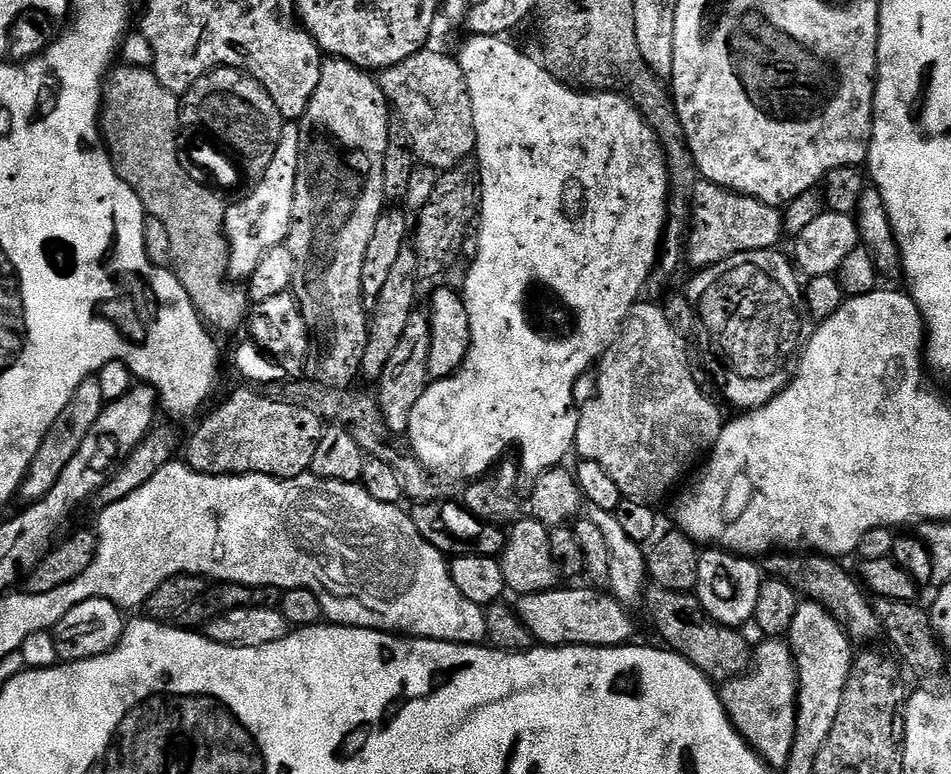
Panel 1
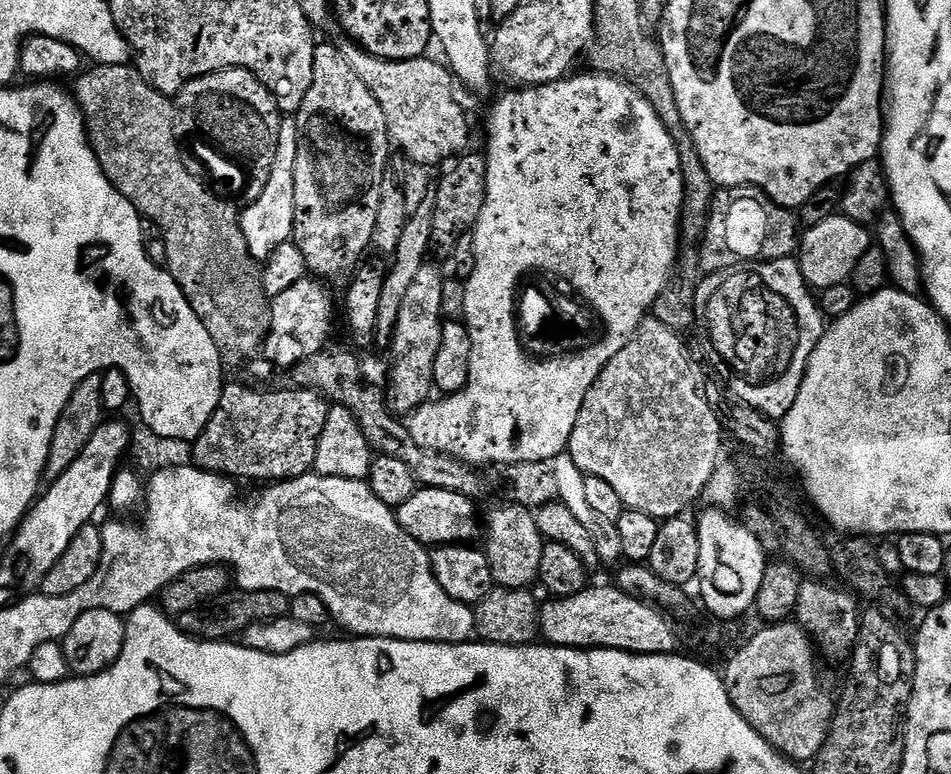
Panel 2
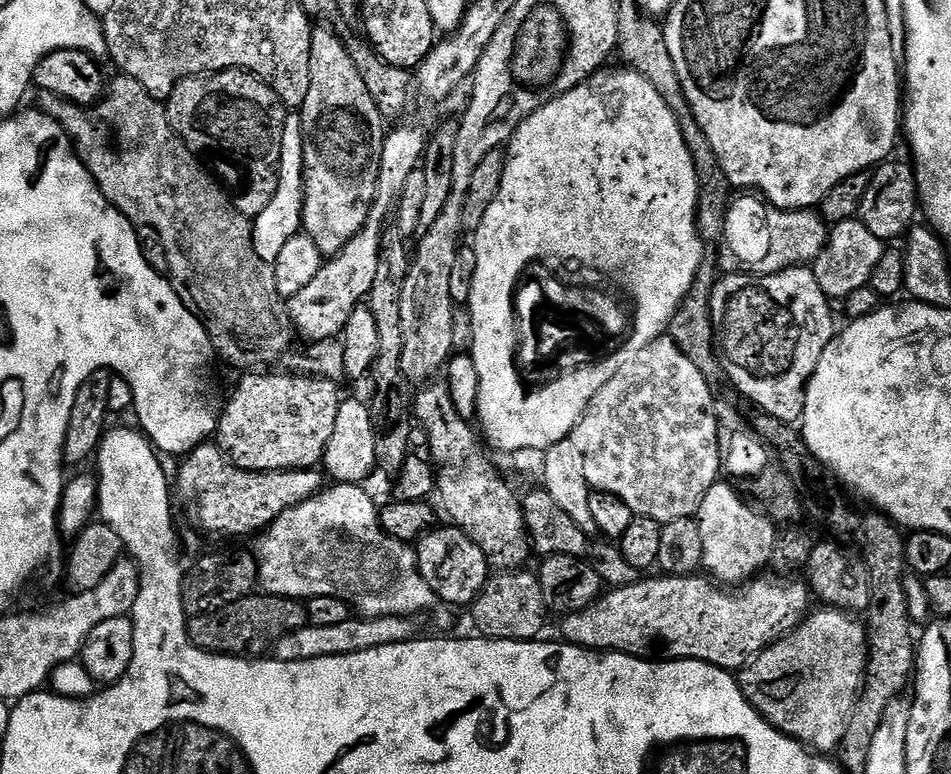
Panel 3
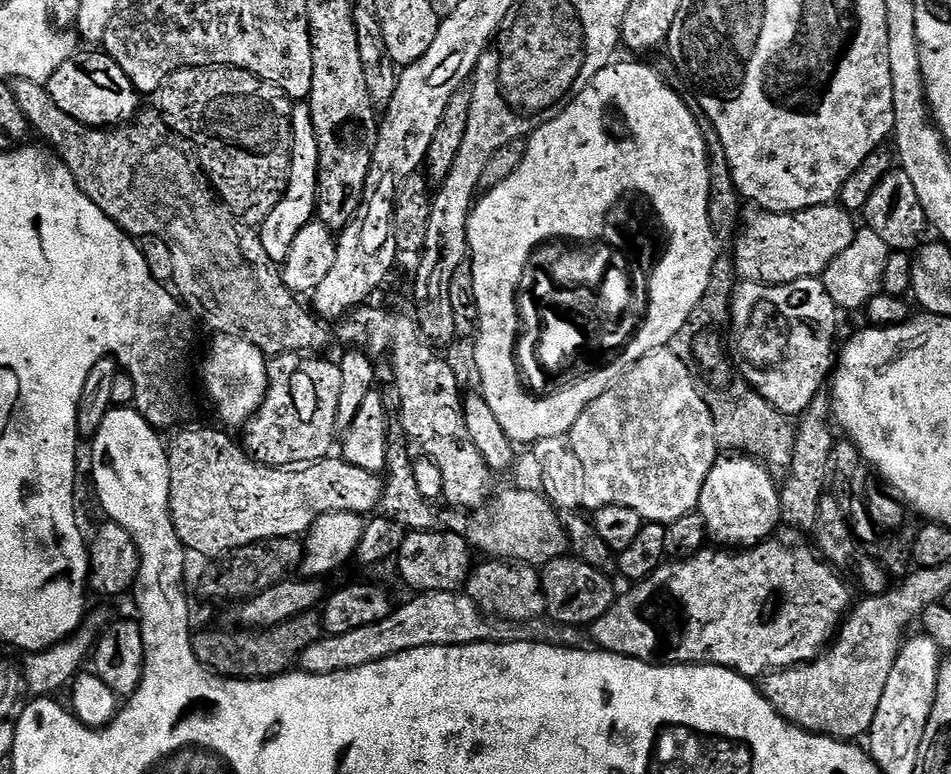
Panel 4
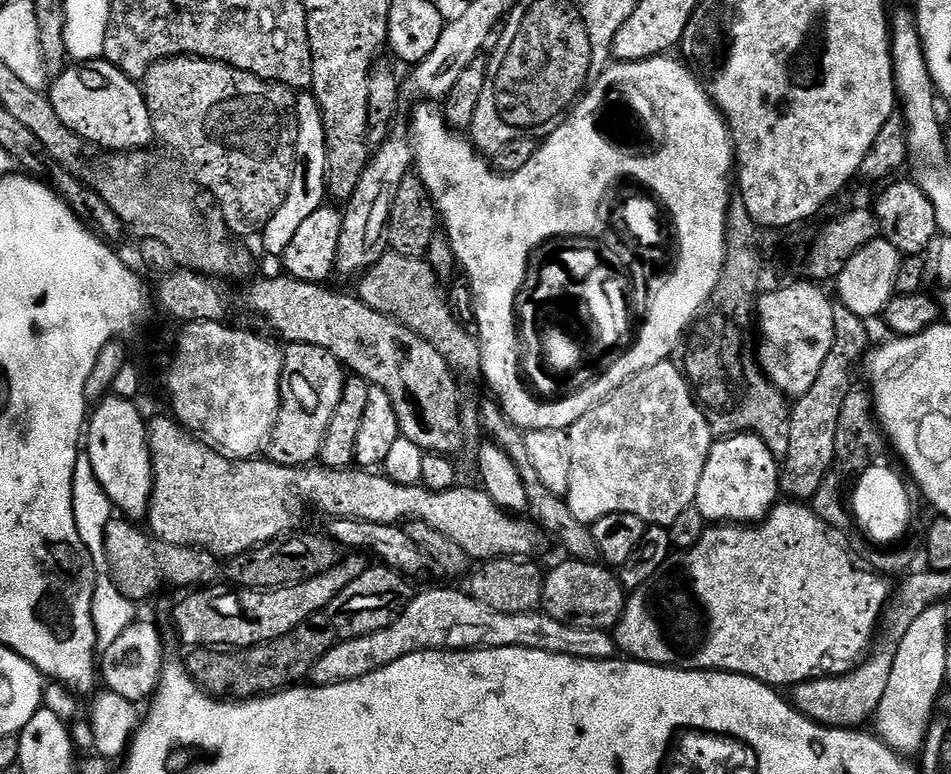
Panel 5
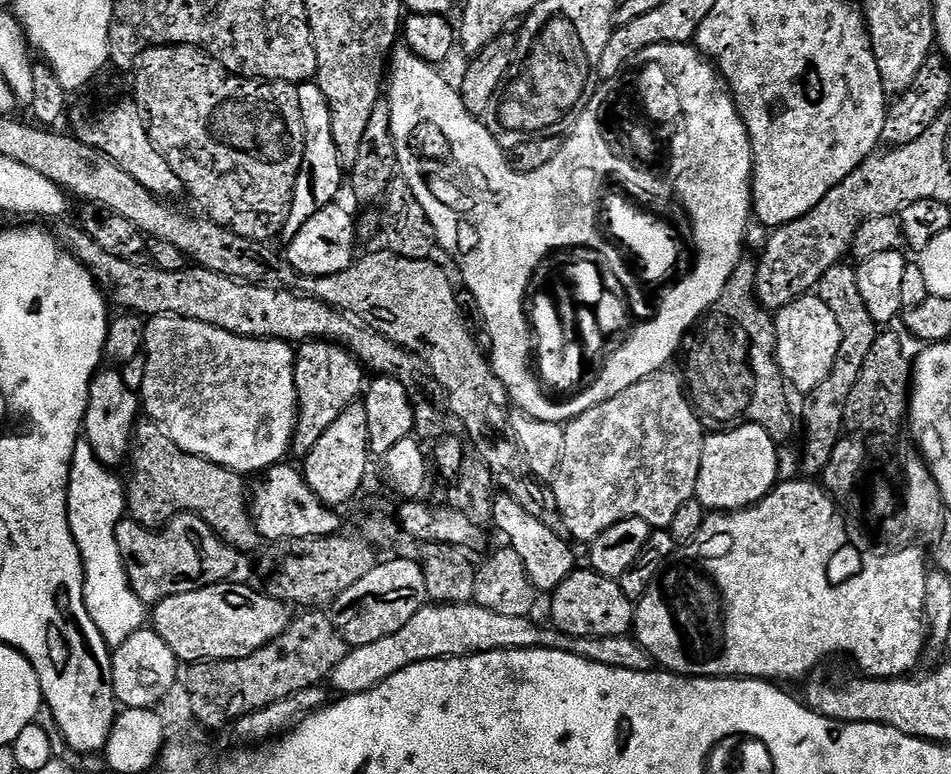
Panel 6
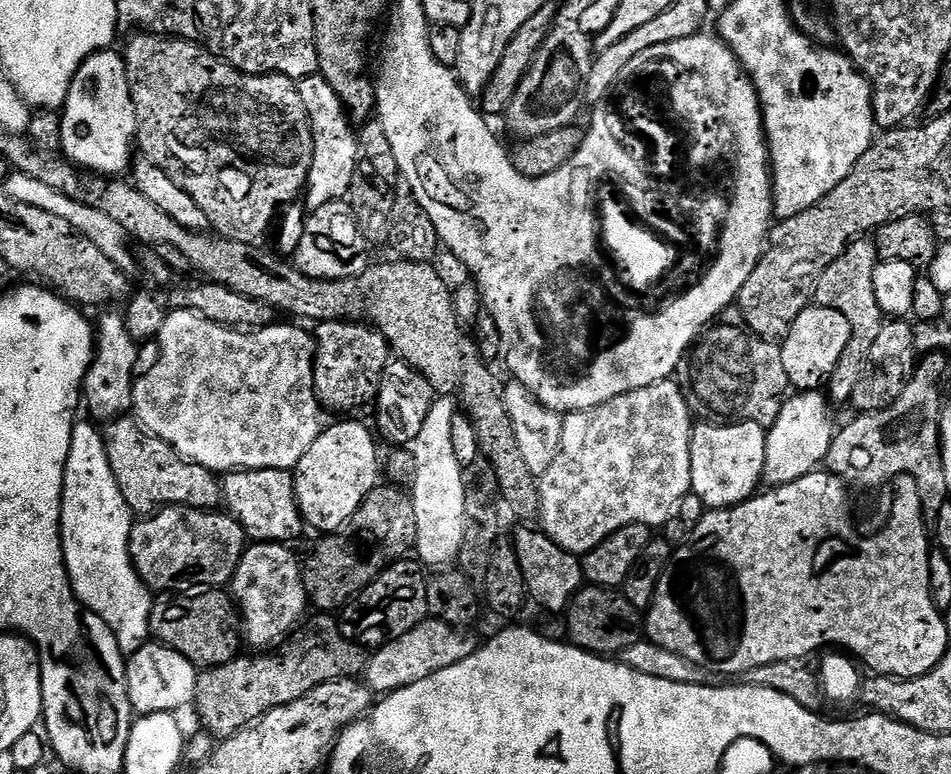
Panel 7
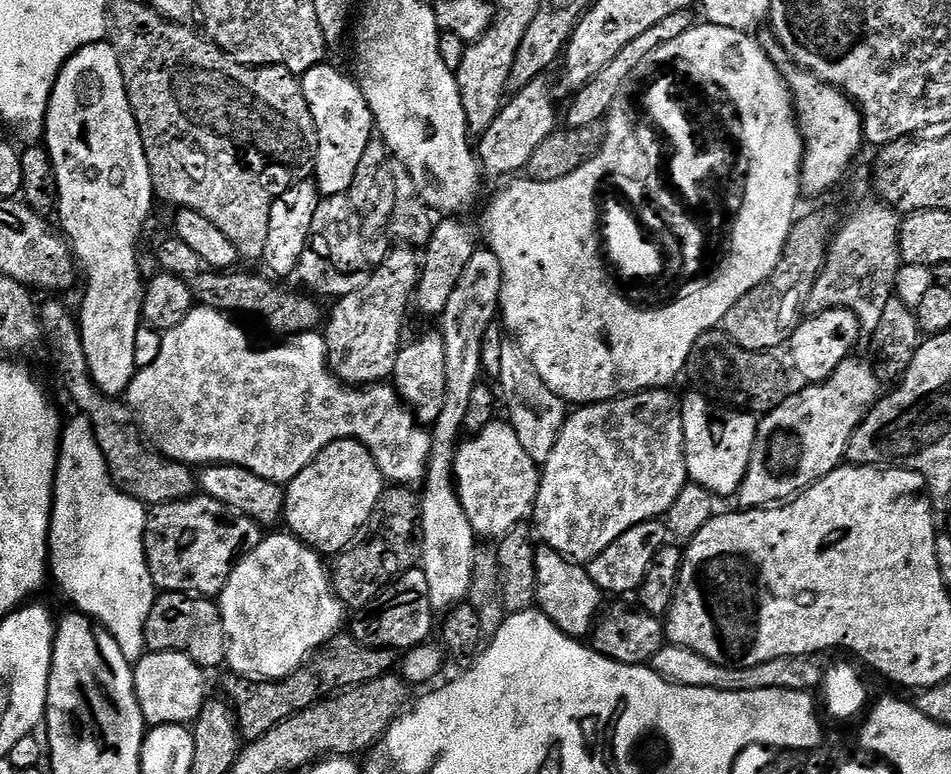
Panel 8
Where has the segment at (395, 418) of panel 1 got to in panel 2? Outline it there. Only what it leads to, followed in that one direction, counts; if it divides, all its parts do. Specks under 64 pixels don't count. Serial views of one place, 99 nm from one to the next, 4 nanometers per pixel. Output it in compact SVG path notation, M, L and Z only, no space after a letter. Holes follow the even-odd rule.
M426 262L414 277L406 298L402 298L394 340L397 345L404 345L392 360L392 373L386 387L388 409L400 418L411 416L416 409L429 403L434 392L434 358L438 356L438 346L442 346L442 330L446 323L442 302L444 280L432 262Z

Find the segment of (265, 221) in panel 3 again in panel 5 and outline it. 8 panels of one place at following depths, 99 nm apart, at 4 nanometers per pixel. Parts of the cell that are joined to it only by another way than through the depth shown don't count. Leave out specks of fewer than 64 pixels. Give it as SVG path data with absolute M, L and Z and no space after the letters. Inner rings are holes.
M304 90L296 97L296 117L298 118L298 142L296 143L296 164L292 168L292 181L286 202L266 222L262 233L264 248L276 258L283 257L286 246L298 234L298 226L314 214L314 210L325 207L328 196L328 171L326 170L326 130L322 122L322 110L311 91Z

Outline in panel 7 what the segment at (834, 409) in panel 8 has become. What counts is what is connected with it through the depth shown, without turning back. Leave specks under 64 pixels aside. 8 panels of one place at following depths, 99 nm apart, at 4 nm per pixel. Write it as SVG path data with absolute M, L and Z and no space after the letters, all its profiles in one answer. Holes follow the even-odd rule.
M804 390L785 400L782 414L767 429L766 462L763 483L768 486L789 484L817 471L828 458L837 429L832 428L832 408L827 395L820 390Z

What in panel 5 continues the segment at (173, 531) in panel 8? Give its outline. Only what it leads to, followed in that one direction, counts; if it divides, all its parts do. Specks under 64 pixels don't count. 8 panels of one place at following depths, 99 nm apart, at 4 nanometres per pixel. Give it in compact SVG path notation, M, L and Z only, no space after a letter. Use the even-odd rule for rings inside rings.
M113 518L106 526L104 558L118 590L134 602L148 600L159 588L203 589L212 586L222 576L222 564L213 552L205 548L190 548L174 544L157 543L143 527L127 518Z

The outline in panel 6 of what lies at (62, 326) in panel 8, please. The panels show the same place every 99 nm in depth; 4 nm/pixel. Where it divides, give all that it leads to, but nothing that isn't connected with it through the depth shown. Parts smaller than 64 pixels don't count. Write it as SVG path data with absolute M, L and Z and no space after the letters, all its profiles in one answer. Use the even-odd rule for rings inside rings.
M147 418L141 419L134 429L127 468L126 512L143 528L156 530L175 520L180 512L195 512L237 552L247 554L261 547L252 521L250 488L244 485L245 477L201 456L186 454Z

